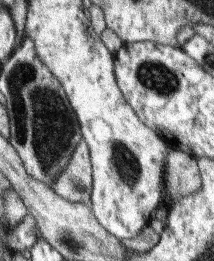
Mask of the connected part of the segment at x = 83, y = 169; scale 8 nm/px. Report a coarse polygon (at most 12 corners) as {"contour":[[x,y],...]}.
{"contour":[[82,140],[52,189],[70,202],[89,204],[90,150]]}

